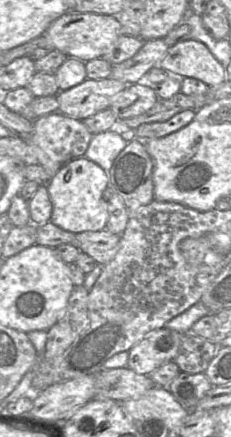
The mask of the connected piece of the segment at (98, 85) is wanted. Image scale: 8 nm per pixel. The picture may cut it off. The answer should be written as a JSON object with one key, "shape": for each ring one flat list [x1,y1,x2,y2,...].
{"shape":[[112,77,104,79,86,78,80,84,56,95,58,112,70,118,84,120,102,110,110,108,117,95,127,84]]}

